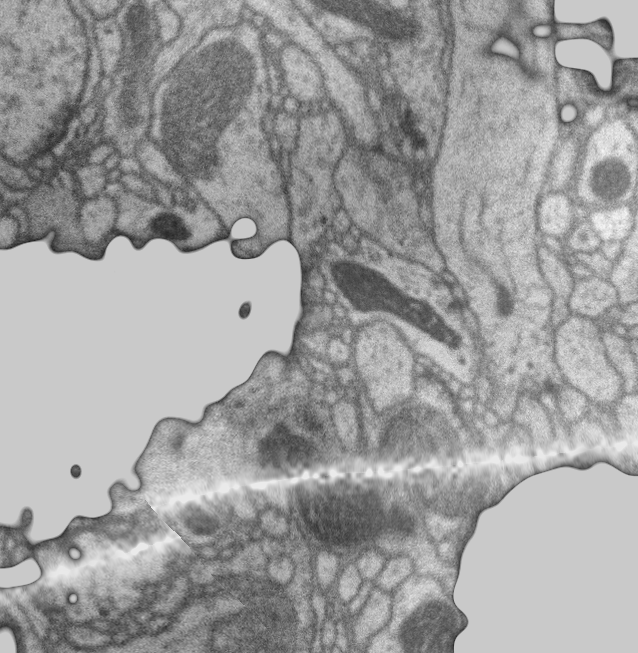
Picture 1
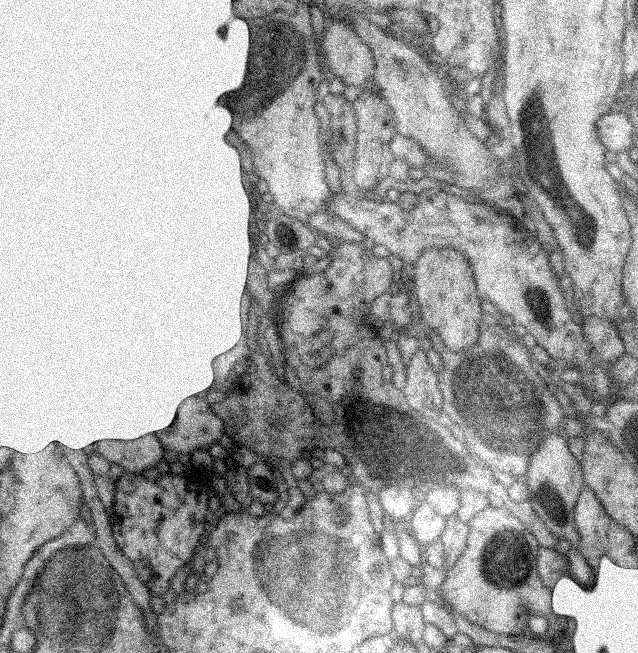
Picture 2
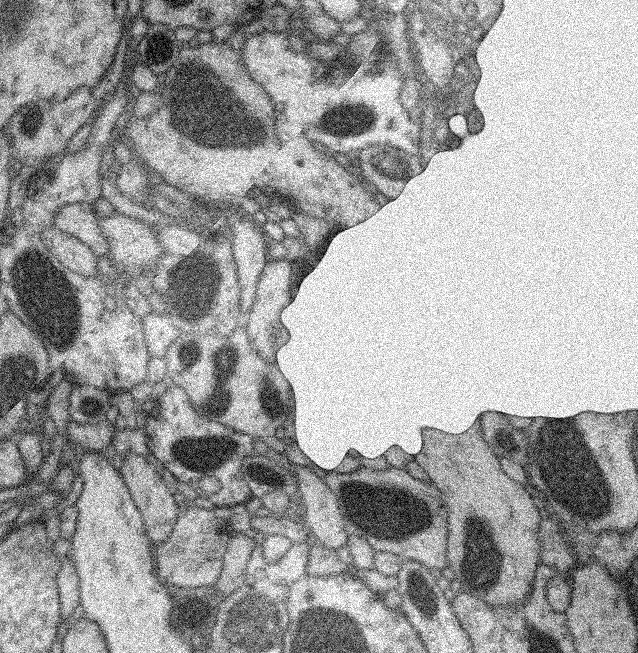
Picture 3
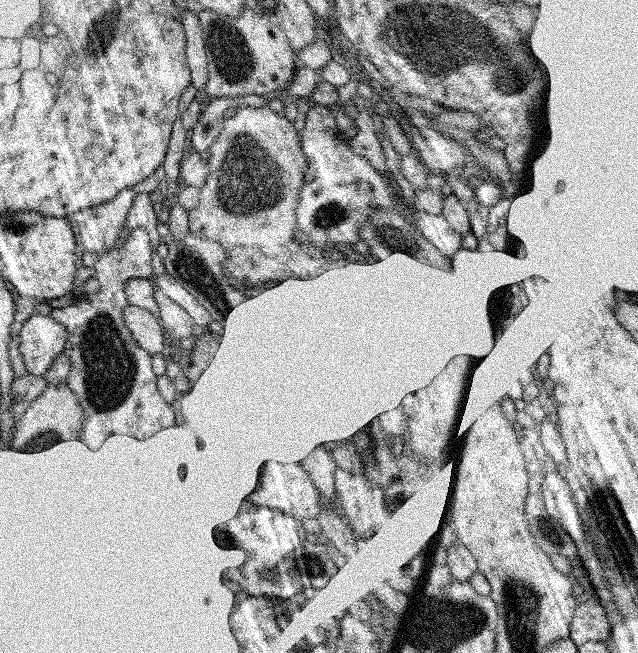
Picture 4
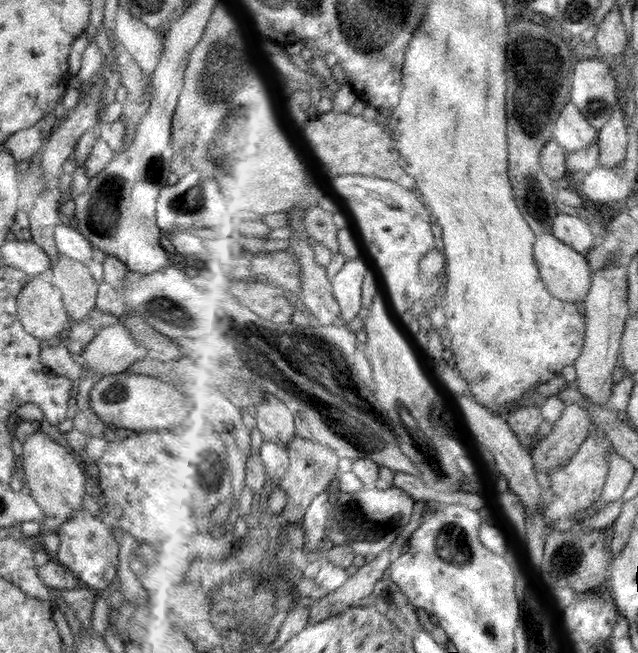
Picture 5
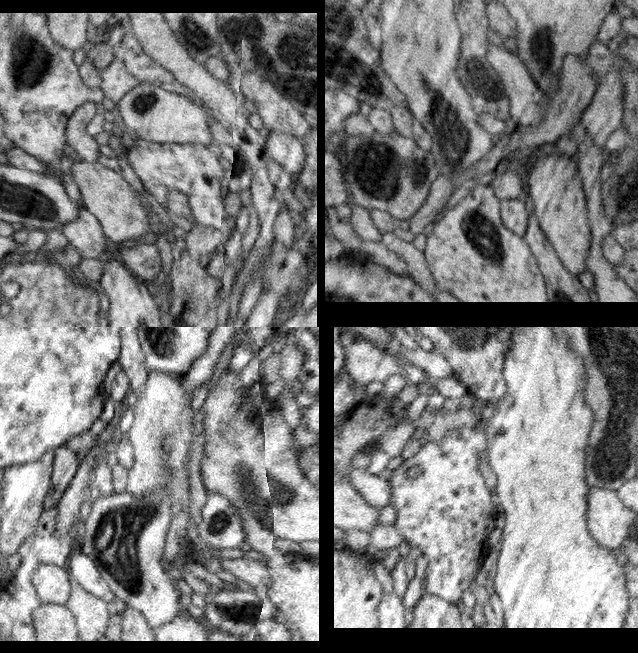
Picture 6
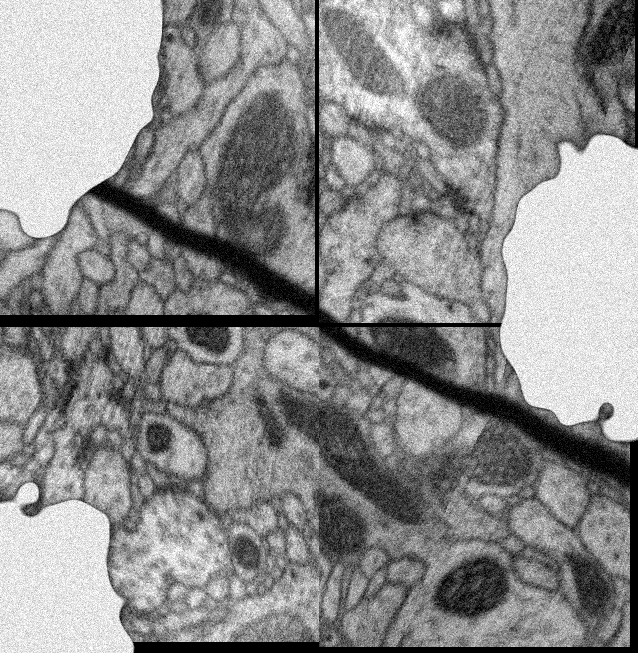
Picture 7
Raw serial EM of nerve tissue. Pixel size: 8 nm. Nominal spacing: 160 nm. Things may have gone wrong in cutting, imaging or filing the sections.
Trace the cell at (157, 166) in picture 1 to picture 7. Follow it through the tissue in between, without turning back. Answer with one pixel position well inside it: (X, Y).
(191, 175)

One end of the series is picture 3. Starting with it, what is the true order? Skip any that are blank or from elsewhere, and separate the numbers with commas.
3, 4, 6, 5, 7, 1, 2

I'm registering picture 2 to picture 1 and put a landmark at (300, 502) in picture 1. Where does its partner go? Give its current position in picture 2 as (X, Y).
(355, 459)

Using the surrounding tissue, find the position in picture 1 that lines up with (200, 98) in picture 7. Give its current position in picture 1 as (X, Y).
(140, 75)

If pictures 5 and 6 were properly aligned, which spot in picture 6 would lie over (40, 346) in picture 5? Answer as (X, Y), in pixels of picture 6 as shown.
(73, 69)

